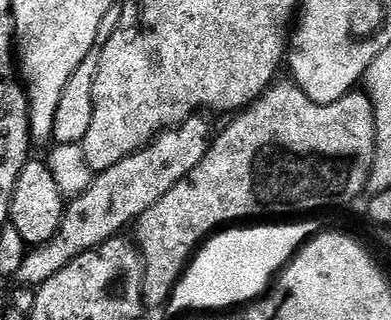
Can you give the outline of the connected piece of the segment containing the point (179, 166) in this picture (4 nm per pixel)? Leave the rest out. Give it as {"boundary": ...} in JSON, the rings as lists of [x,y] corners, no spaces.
{"boundary":[[[201,114],[190,115],[176,127],[161,131],[147,147],[116,161],[112,169],[104,169],[93,176],[91,184],[66,204],[59,229],[50,241],[39,247],[27,250],[24,265],[20,265],[17,282],[24,287],[39,288],[47,283],[60,269],[64,269],[76,257],[104,245],[104,241],[121,236],[126,226],[129,228],[140,216],[172,185],[184,181],[208,153],[212,142],[209,118]]]}

